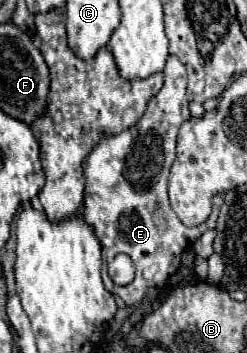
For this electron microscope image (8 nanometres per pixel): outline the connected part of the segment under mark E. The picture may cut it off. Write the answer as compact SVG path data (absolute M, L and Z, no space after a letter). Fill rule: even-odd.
M169 56L165 64L165 84L157 96L147 104L141 120L121 130L119 134L103 134L101 140L83 160L85 176L85 210L83 218L97 234L103 260L111 262L119 252L127 254L135 264L135 280L127 286L115 286L107 272L103 272L103 284L111 294L123 298L125 304L139 302L147 288L163 288L171 274L177 272L181 264L181 252L195 242L205 230L215 228L223 196L213 196L213 212L209 220L201 226L185 226L169 206L167 200L167 178L169 168L175 160L175 140L183 122L191 118L189 102L185 96L187 74L179 58Z

